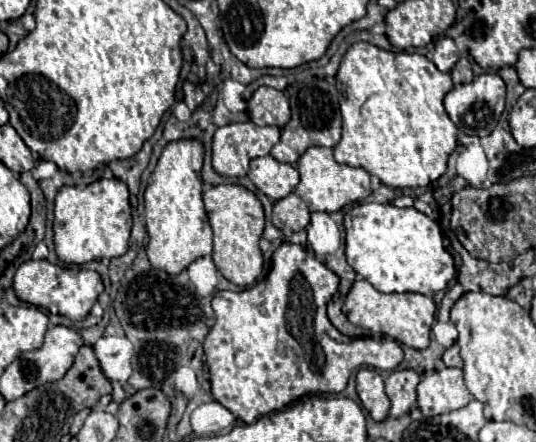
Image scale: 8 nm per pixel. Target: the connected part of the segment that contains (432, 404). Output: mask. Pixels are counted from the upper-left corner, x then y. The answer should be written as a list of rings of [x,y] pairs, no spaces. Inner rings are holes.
[[[444,368],[424,378],[418,388],[418,408],[424,416],[438,416],[466,406],[472,394],[464,386],[460,368]]]

